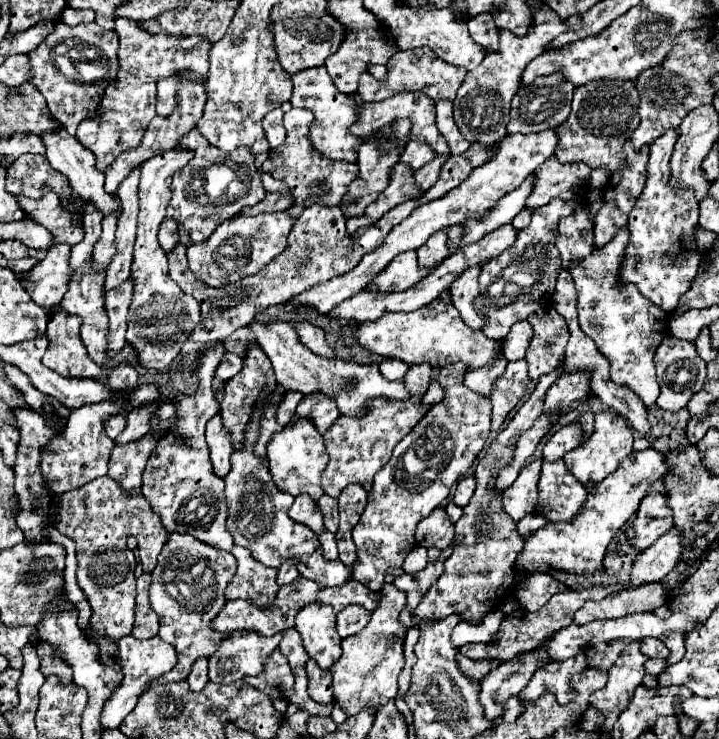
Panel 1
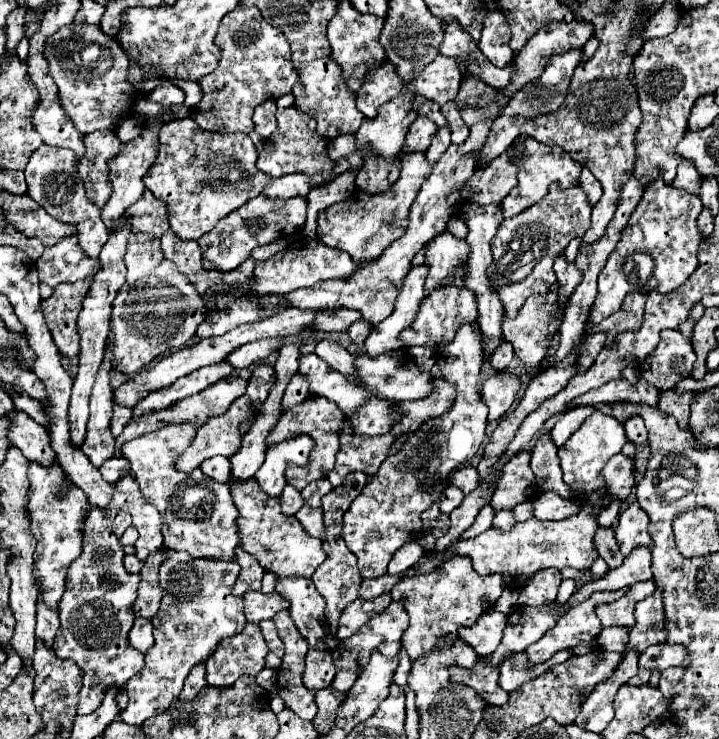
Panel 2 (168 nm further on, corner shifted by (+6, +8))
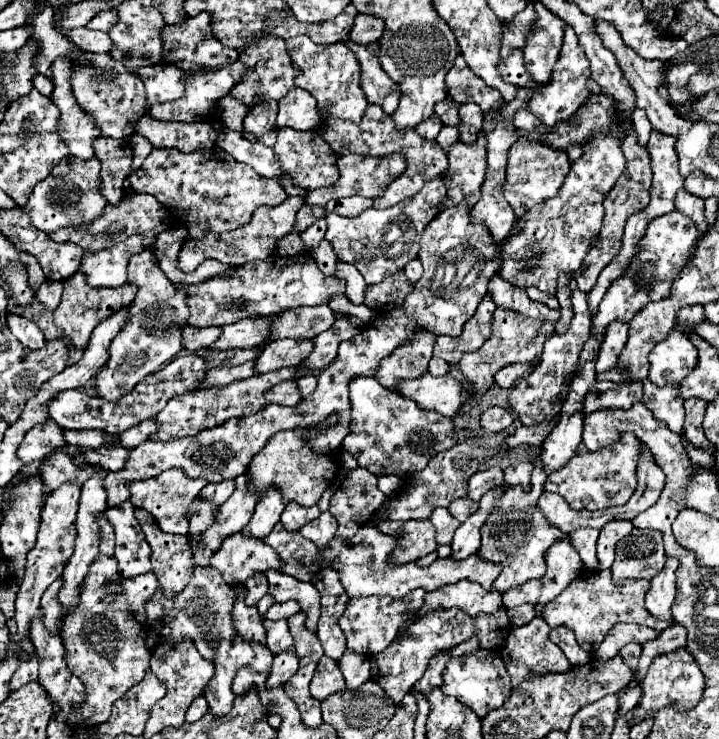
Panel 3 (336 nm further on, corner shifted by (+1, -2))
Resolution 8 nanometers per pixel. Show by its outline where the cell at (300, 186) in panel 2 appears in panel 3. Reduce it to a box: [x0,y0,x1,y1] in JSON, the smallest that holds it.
[304,153,406,207]

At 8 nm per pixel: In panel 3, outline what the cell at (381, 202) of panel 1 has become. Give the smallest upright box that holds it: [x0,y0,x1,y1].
[326,177,444,283]

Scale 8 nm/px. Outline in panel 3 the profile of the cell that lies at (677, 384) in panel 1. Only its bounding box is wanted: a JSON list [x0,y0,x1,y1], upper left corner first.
[648,329,698,387]

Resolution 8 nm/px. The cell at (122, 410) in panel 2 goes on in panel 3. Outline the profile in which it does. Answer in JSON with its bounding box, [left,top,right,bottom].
[118,419,154,449]

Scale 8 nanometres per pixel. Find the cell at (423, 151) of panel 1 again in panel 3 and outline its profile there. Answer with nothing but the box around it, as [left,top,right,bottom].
[416,115,444,141]

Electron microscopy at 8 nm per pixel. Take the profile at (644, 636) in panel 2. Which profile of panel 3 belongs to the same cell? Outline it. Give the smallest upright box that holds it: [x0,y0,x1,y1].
[646,559,678,621]

